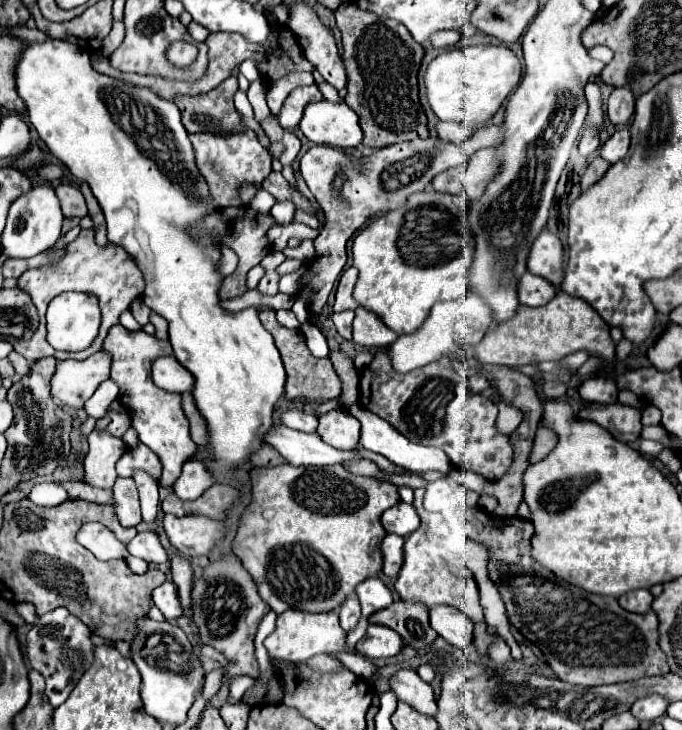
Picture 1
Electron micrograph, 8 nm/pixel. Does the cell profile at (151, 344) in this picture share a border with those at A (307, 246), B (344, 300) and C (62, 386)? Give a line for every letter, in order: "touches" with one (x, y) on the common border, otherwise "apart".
A: apart
B: apart
C: touches (110, 359)

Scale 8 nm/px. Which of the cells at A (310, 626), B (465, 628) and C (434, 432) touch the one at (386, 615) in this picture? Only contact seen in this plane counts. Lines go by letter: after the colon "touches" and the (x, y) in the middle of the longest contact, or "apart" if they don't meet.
A: apart
B: touches (430, 624)
C: apart

